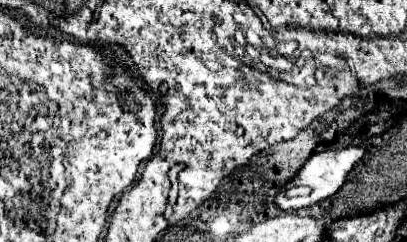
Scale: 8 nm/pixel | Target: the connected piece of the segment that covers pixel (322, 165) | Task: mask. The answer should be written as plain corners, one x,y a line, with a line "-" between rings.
347,146
347,148
337,148
337,150
325,150
319,152
315,156
311,156
305,166
299,170
299,174
289,180
285,184
285,188
277,194
275,202
279,204
279,208
283,210
297,210
297,208
305,208
305,206
313,206
329,196
333,196
335,192
341,190
341,186
345,184
347,176
351,174
351,170
367,156
367,148
363,146

